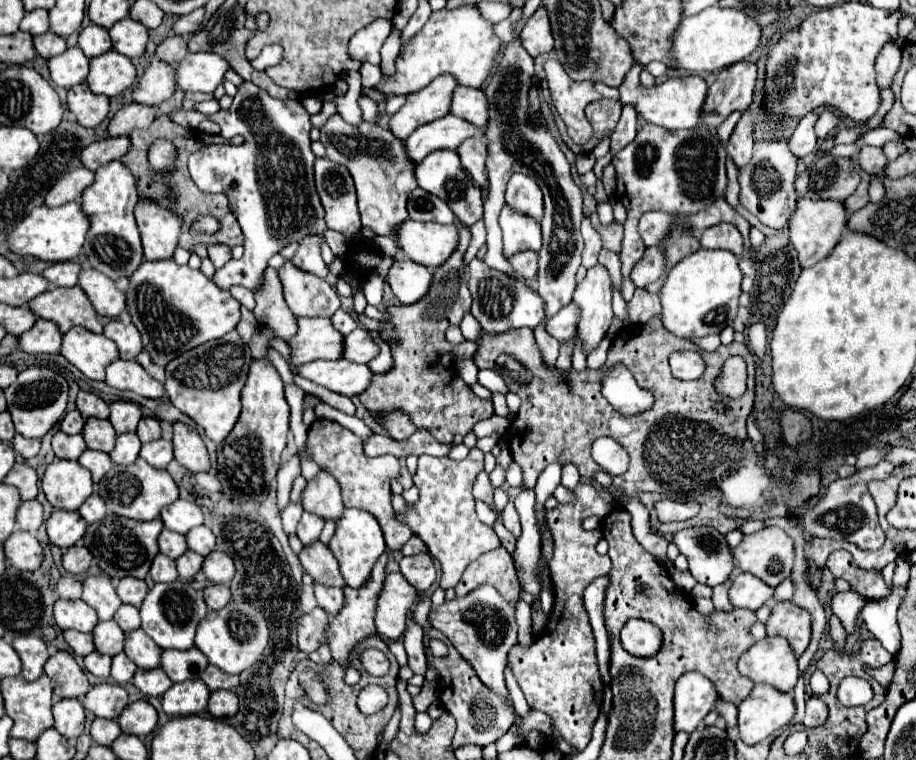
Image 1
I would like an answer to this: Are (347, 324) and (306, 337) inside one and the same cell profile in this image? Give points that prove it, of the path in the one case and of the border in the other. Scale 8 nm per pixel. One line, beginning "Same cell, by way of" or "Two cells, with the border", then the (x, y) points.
Two cells, with the border (330, 318), (330, 321), (332, 321), (333, 326), (343, 336)

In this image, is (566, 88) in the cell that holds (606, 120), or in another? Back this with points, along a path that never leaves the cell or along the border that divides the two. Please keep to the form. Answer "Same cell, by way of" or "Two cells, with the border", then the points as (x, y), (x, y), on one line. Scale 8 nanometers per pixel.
Two cells, with the border (594, 133), (592, 124), (588, 121), (588, 118), (586, 117), (585, 108), (592, 101), (597, 101), (603, 98), (617, 99), (618, 101), (620, 100)

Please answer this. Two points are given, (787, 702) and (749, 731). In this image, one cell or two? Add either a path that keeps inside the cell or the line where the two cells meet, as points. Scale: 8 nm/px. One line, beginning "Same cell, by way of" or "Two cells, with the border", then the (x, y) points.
Same cell, by way of (768, 717)

